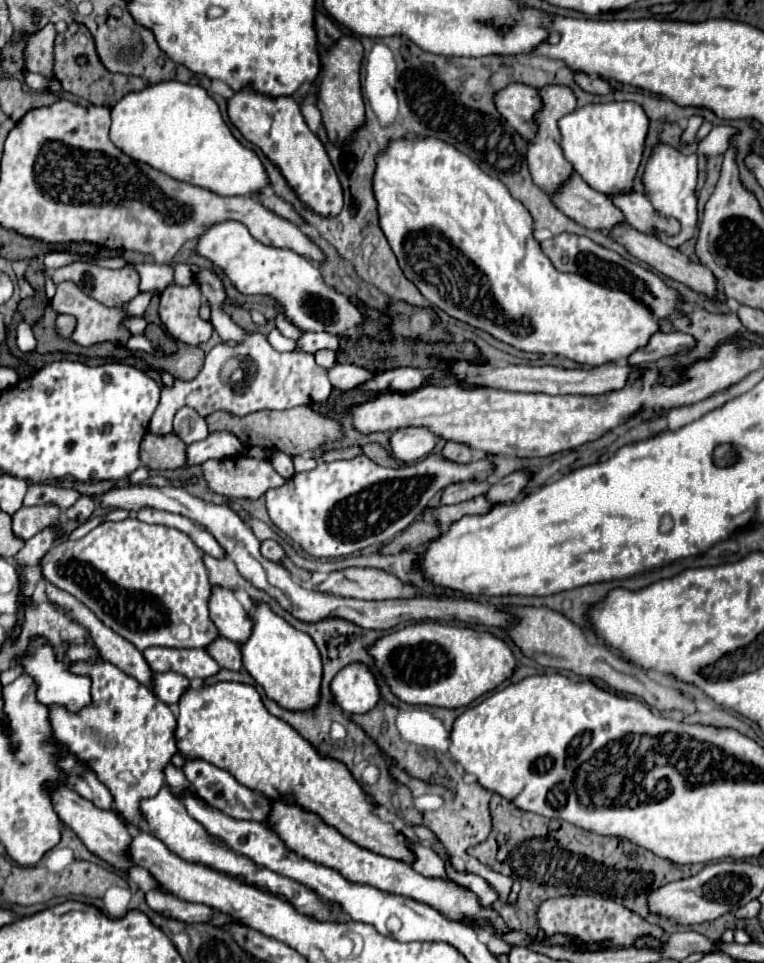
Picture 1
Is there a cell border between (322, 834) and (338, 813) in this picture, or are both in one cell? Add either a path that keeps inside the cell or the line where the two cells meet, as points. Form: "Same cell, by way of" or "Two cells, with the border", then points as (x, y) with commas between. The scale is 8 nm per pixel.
Two cells, with the border (296, 804), (301, 806), (303, 810), (320, 816), (325, 824), (332, 826), (345, 838), (352, 840), (353, 844), (357, 844), (357, 846), (362, 848)

